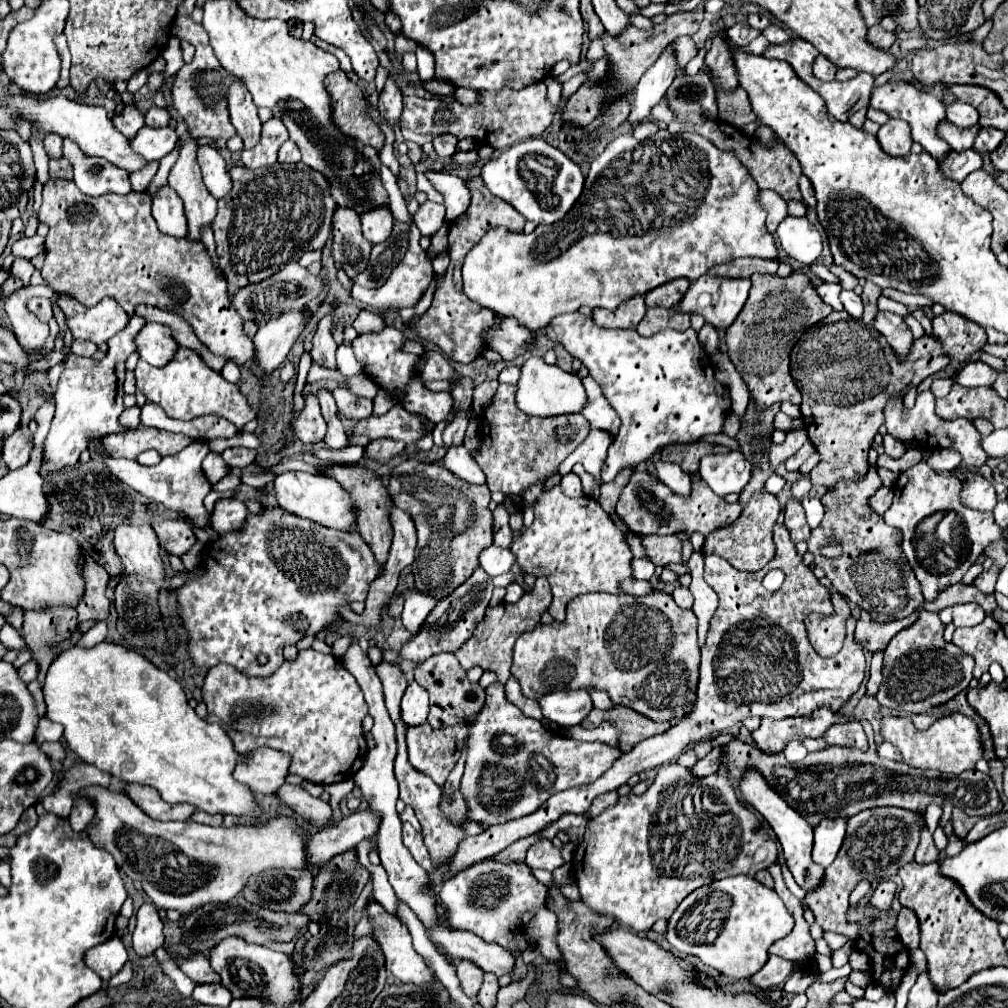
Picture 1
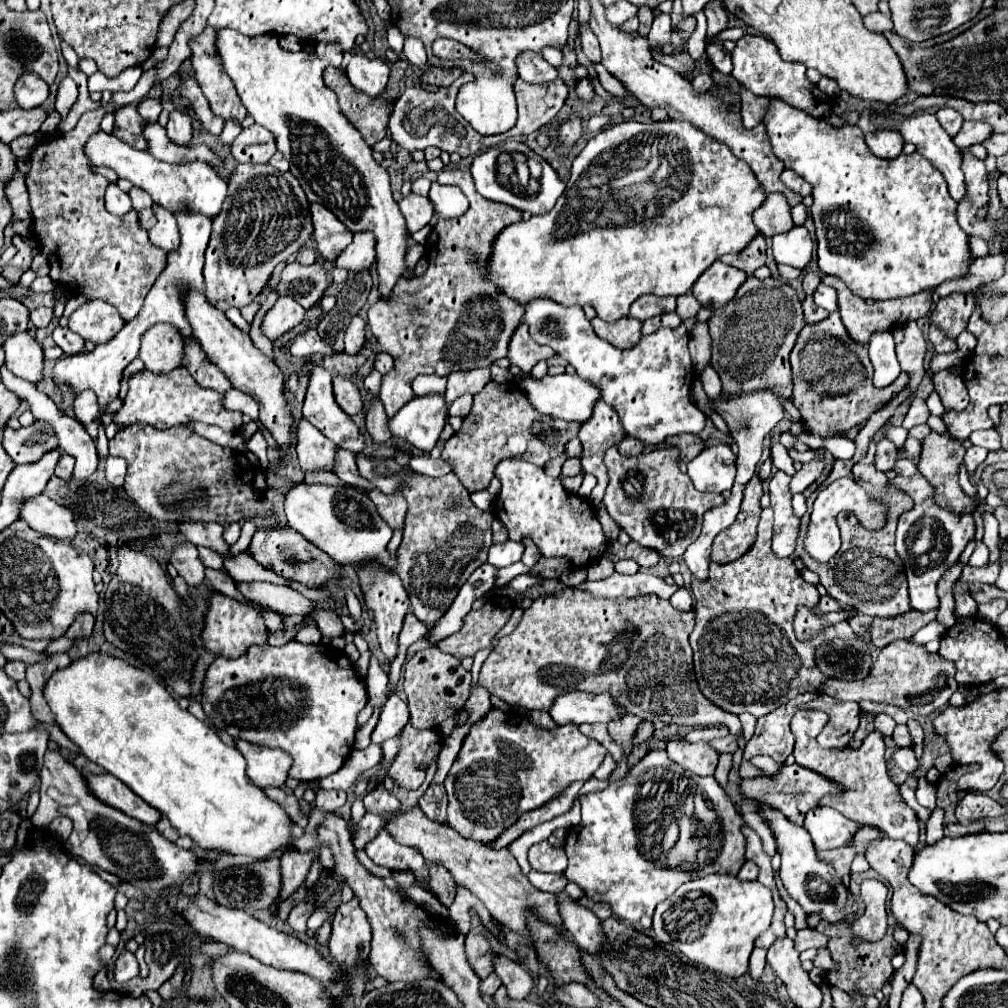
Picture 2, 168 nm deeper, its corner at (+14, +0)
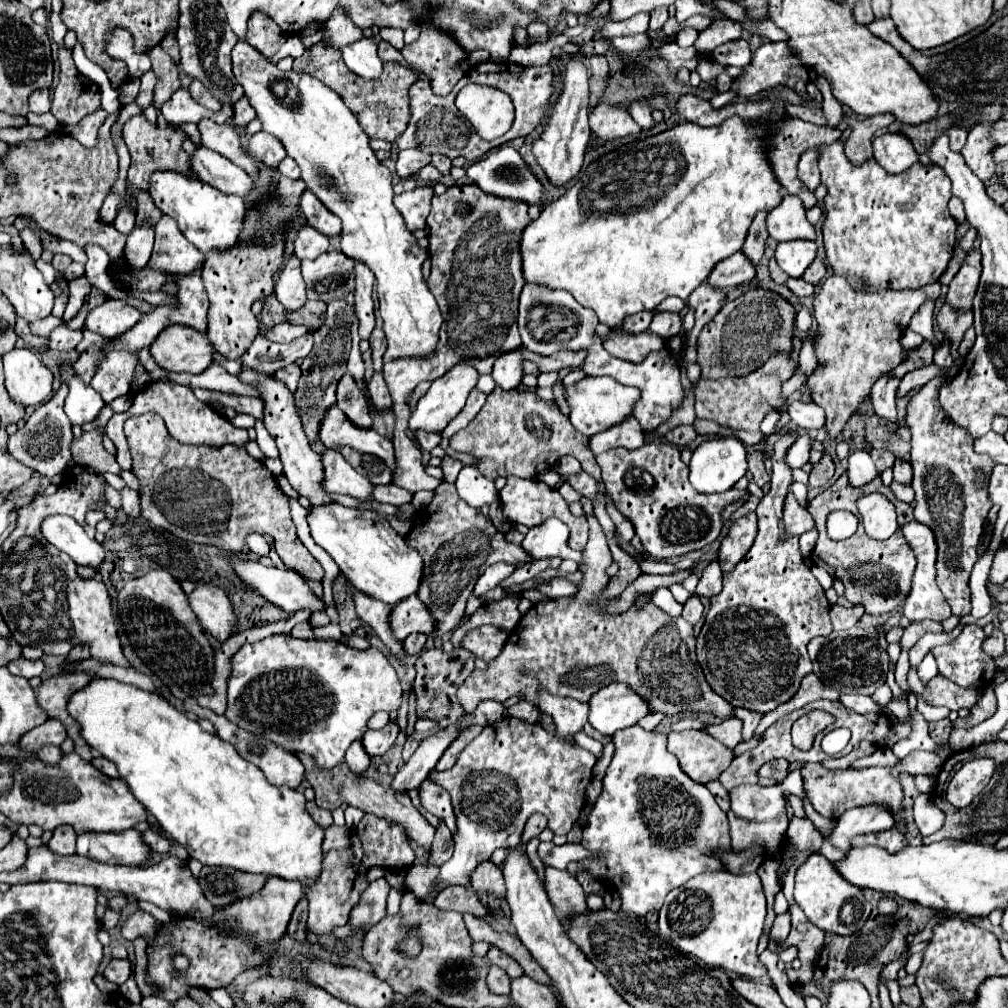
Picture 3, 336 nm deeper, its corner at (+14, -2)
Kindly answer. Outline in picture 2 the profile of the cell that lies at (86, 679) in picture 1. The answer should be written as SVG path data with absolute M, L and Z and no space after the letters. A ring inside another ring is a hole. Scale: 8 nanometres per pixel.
M92 652L80 660L72 660L64 670L56 670L46 680L44 698L56 724L90 762L122 780L144 802L160 810L182 836L190 836L200 848L266 858L288 846L290 818L276 802L268 800L258 786L248 782L244 756L236 748L226 746L206 722L194 718L188 710L182 710L168 690L144 670L122 662L122 658ZM140 682L150 686L146 694L138 692Z

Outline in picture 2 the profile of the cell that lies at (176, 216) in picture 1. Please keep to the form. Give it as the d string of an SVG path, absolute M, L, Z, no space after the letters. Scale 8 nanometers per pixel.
M152 204L152 212L158 218L158 224L154 224L148 230L150 242L166 252L172 252L180 244L176 218L174 218L174 214L170 214L170 210L162 210L162 206L158 206L158 204Z

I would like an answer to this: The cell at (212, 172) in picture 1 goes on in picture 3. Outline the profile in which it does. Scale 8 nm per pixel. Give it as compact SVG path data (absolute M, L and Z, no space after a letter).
M156 172L150 184L150 196L154 204L176 220L182 234L200 250L224 252L238 244L242 224L246 218L246 202L240 196L226 196L202 180L190 180L178 172Z

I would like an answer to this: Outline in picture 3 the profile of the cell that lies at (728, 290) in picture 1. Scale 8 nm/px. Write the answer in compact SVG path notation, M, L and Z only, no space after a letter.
M738 250L734 256L728 256L726 260L720 260L714 266L714 272L710 272L710 276L708 276L708 284L714 288L726 290L728 286L736 286L746 280L752 280L754 272L756 272L756 268L750 264L746 254L742 250Z

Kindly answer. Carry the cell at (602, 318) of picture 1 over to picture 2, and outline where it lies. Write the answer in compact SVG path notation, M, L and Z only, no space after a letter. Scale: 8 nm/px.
M598 316L590 320L594 332L602 338L614 344L616 348L632 348L640 340L640 326L642 322L636 318L620 318L618 322L606 322L600 320Z

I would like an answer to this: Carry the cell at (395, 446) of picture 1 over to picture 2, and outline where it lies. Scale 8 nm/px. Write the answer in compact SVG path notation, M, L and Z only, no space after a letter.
M374 400L368 414L366 414L366 434L376 442L376 444L384 444L388 442L392 436L390 436L390 430L388 430L388 424L386 424L388 416L384 412L384 406L380 400Z

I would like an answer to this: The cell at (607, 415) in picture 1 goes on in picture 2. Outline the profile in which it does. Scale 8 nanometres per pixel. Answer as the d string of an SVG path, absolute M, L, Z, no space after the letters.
M598 400L594 404L592 416L586 422L582 422L578 438L582 440L582 446L584 446L582 468L584 468L584 472L590 472L598 478L598 484L590 494L590 502L594 506L598 506L602 502L604 490L608 486L604 454L608 448L618 446L624 438L622 426L618 422L618 414L604 400Z

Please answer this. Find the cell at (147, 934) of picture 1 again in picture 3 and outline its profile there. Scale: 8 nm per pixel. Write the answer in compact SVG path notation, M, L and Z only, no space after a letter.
M110 960L106 970L104 970L104 976L106 976L106 980L120 986L120 984L124 984L128 980L130 972L132 972L132 968L130 968L128 960Z

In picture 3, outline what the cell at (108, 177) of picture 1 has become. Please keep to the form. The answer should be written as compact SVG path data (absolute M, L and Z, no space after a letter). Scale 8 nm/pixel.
M124 206L124 210L114 220L114 228L118 228L118 232L122 232L122 234L130 234L134 230L134 220L136 220L136 216L130 212L128 206Z

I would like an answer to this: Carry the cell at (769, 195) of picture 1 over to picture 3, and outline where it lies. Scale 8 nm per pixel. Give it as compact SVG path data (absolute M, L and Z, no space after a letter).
M786 194L780 206L768 214L768 232L778 242L816 240L816 228L806 218L806 208L798 196Z

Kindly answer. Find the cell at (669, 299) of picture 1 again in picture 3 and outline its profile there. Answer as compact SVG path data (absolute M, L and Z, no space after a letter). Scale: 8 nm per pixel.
M638 312L630 318L626 318L626 324L622 324L622 328L626 332L632 332L632 334L638 334L638 332L646 332L648 326L650 326L650 320L652 320L652 312Z

